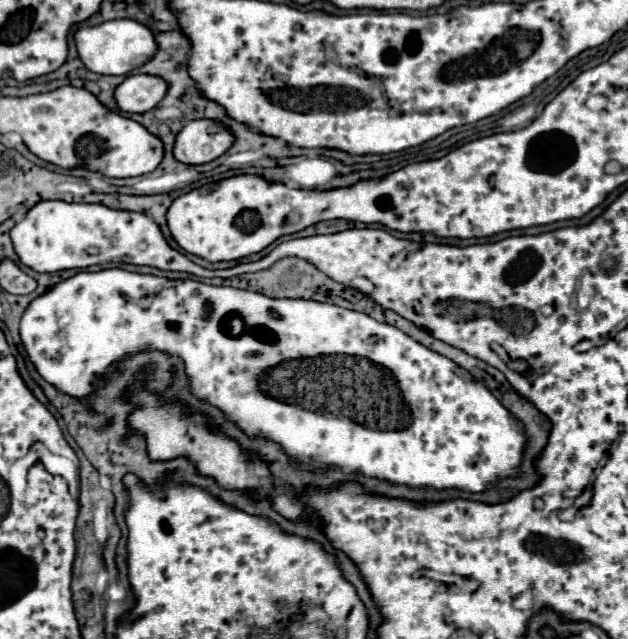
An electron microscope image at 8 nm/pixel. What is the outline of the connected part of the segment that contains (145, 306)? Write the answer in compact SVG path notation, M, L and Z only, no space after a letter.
M111 268L111 270L99 270L99 272L79 272L69 280L63 280L61 284L51 288L45 296L33 300L21 318L21 340L37 372L49 384L57 386L61 392L71 394L79 400L87 398L93 392L91 382L95 374L109 374L113 370L113 362L125 358L127 354L135 354L145 348L155 348L155 350L159 348L171 354L179 354L185 360L185 372L191 378L191 388L197 398L207 400L217 408L221 408L231 420L237 422L237 426L241 426L245 434L249 436L263 434L279 442L281 448L289 456L299 458L305 468L337 466L343 472L363 472L365 476L377 476L389 482L411 484L411 486L431 486L437 490L461 488L467 492L481 492L489 484L493 484L497 478L515 476L519 470L521 450L525 444L523 426L519 420L511 416L509 410L505 410L499 404L499 400L481 382L477 382L467 370L459 368L449 358L421 346L399 328L385 322L377 322L363 312L345 310L333 304L323 304L313 300L289 300L289 298L275 300L259 292L249 292L249 290L239 290L229 286L209 286L197 280L167 280L151 274L137 274L121 268Z

